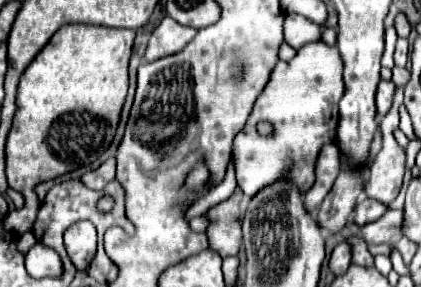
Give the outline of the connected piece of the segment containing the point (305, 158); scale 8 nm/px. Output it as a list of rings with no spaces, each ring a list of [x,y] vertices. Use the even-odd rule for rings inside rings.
[[[322,40],[308,42],[298,48],[296,56],[288,62],[278,62],[270,74],[270,80],[258,96],[254,110],[246,126],[234,138],[236,180],[244,196],[254,196],[262,186],[288,176],[302,192],[314,182],[314,158],[326,142],[336,140],[338,126],[338,102],[342,98],[342,70],[344,62],[336,46],[328,46]],[[258,122],[270,122],[274,126],[272,136],[260,136],[256,132]]]

